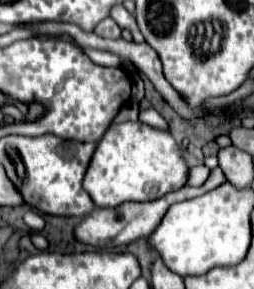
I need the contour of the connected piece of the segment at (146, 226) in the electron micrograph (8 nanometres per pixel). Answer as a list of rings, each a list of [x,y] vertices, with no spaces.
[[[216,167],[216,169],[210,171],[204,185],[200,185],[200,187],[184,185],[184,187],[180,187],[180,191],[172,191],[172,193],[160,197],[160,199],[154,199],[154,203],[122,203],[116,211],[112,211],[112,207],[96,207],[96,209],[92,209],[92,215],[88,215],[76,227],[76,237],[82,243],[88,243],[92,247],[102,247],[102,249],[114,249],[114,247],[120,247],[120,245],[128,245],[130,241],[134,241],[142,235],[150,235],[160,225],[160,219],[166,215],[170,205],[174,205],[178,201],[192,199],[196,195],[204,195],[206,191],[212,191],[214,187],[222,185],[224,181],[226,181],[224,173],[220,171],[220,167]]]

